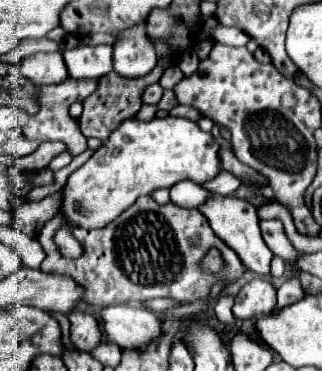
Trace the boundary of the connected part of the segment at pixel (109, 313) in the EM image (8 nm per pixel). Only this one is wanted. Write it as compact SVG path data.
M115 305L99 311L103 331L119 347L141 349L145 343L159 337L159 319L137 305Z

